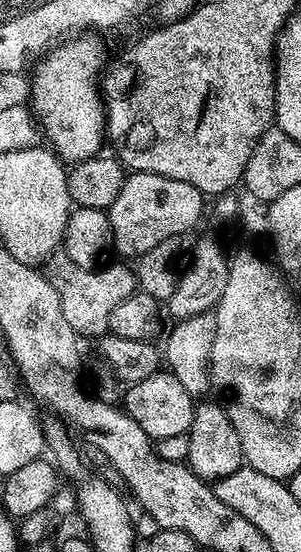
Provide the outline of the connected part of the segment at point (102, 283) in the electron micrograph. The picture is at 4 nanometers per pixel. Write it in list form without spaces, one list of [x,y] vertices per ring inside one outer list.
[[[64,258],[52,271],[49,271],[51,283],[57,289],[57,297],[61,297],[61,313],[65,313],[69,329],[73,329],[80,337],[86,335],[102,337],[108,334],[107,326],[113,309],[117,309],[117,305],[121,305],[125,297],[135,294],[137,290],[137,275],[132,268],[130,271],[119,263],[113,264],[112,267],[102,267],[82,268]]]

